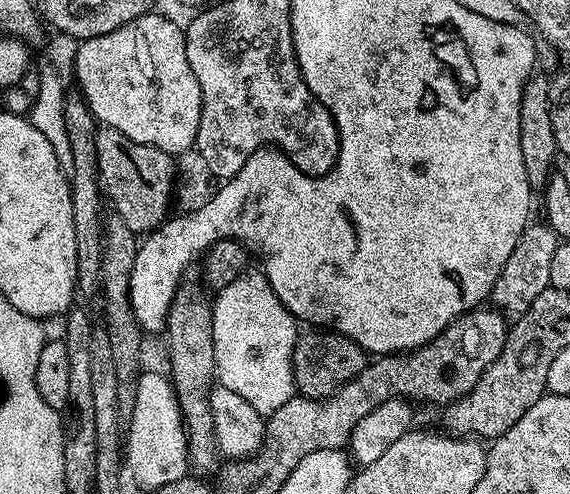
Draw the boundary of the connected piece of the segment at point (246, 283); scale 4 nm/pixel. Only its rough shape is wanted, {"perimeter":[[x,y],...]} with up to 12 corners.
{"perimeter":[[264,272],[212,302],[215,377],[268,415],[299,328]]}

